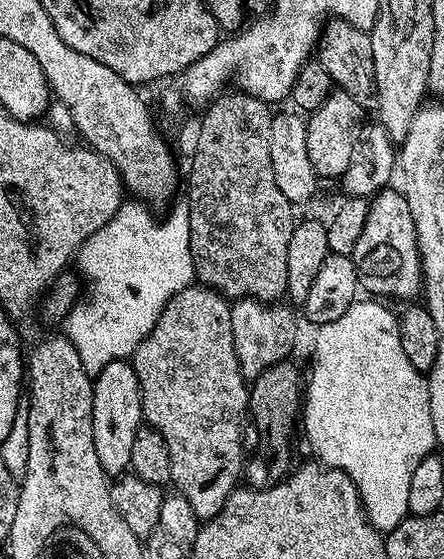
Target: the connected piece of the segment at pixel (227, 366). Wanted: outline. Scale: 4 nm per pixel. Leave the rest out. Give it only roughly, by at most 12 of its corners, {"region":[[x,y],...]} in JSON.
{"region":[[190,286],[131,357],[204,522],[243,476],[231,304]]}

